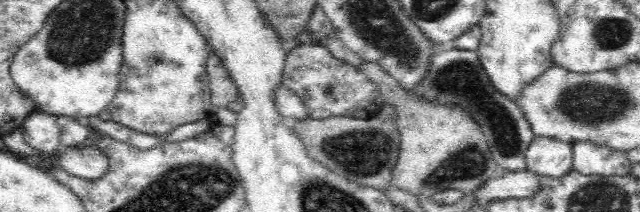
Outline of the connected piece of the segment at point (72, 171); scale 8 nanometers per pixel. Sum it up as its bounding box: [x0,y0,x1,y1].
[55,145,109,180]

